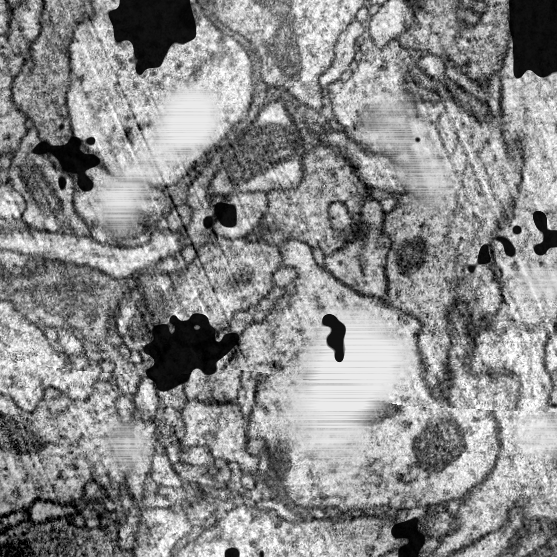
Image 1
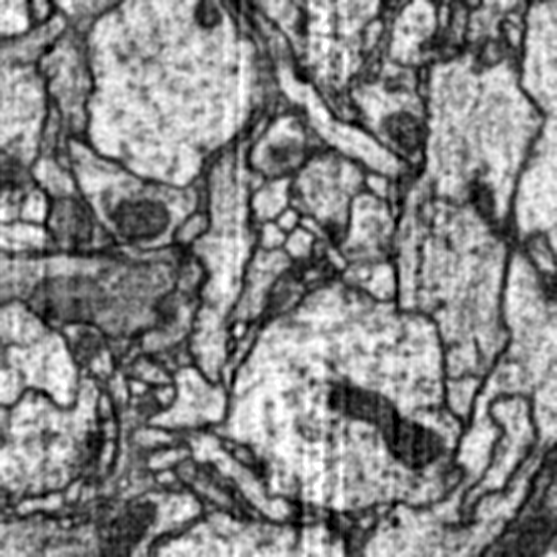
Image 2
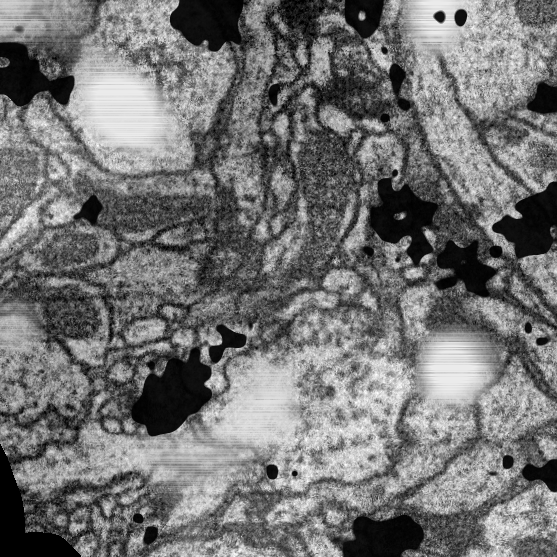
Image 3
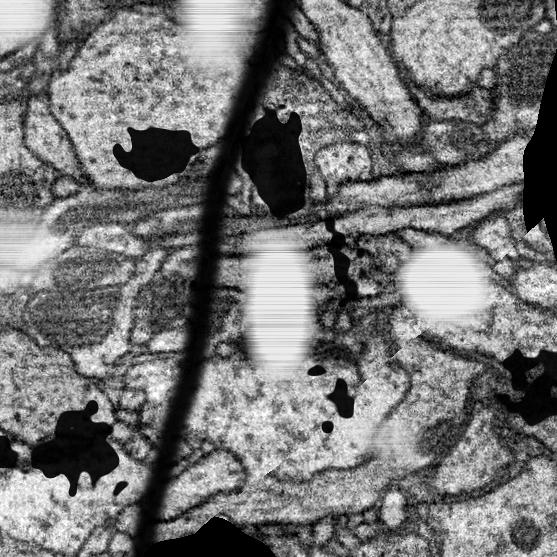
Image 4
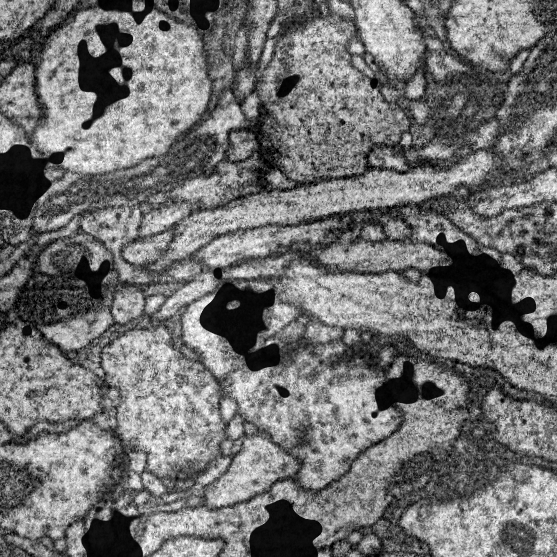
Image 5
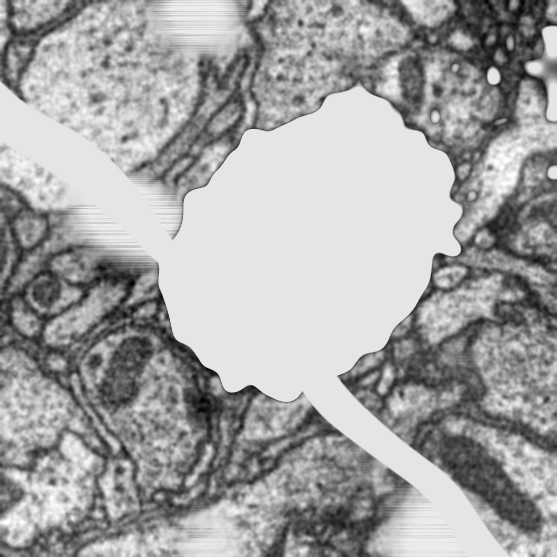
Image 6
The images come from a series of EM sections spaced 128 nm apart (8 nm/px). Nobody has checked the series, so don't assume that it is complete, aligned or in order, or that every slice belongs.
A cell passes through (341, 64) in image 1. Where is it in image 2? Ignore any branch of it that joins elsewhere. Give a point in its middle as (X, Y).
(373, 33)

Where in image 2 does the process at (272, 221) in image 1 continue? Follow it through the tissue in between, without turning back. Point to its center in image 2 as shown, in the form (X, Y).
(324, 188)

